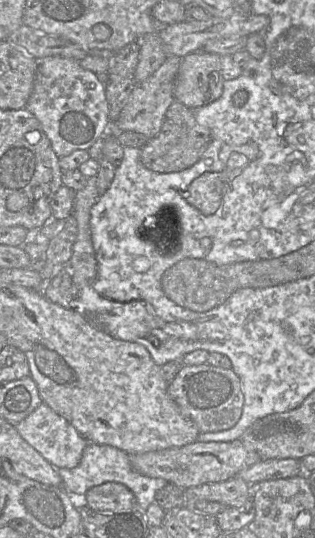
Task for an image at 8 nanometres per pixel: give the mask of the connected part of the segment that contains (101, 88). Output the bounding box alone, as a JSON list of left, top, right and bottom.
[25,56,110,158]

